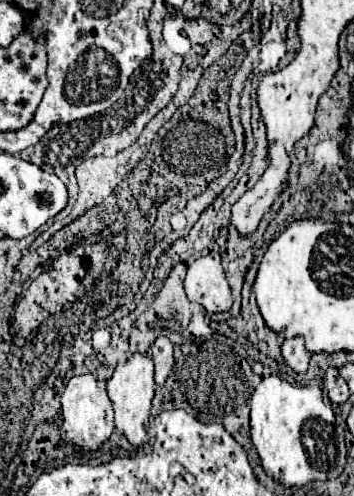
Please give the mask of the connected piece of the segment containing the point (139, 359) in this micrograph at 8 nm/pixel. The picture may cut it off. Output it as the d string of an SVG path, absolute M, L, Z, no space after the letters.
M132 354L124 364L118 364L112 378L108 380L108 396L116 412L116 428L130 440L130 444L140 446L146 442L146 430L150 422L150 404L154 398L154 366L148 354Z

